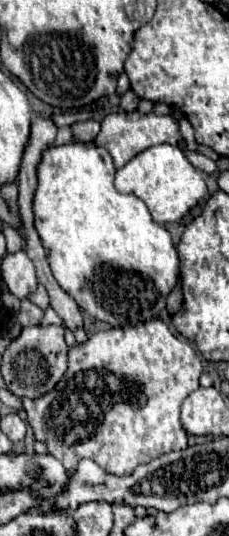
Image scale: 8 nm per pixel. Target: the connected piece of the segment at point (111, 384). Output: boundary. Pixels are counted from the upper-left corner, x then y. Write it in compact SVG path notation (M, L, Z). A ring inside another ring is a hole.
M154 318L138 326L96 332L86 344L76 344L68 352L68 372L64 380L36 400L22 398L22 406L36 440L44 442L48 452L58 458L70 474L76 470L80 460L90 458L108 474L128 476L140 464L148 464L170 450L186 448L186 430L182 430L180 424L180 406L184 398L198 388L200 374L202 362L194 348L186 340L176 338L160 318ZM80 374L86 378L76 380Z

